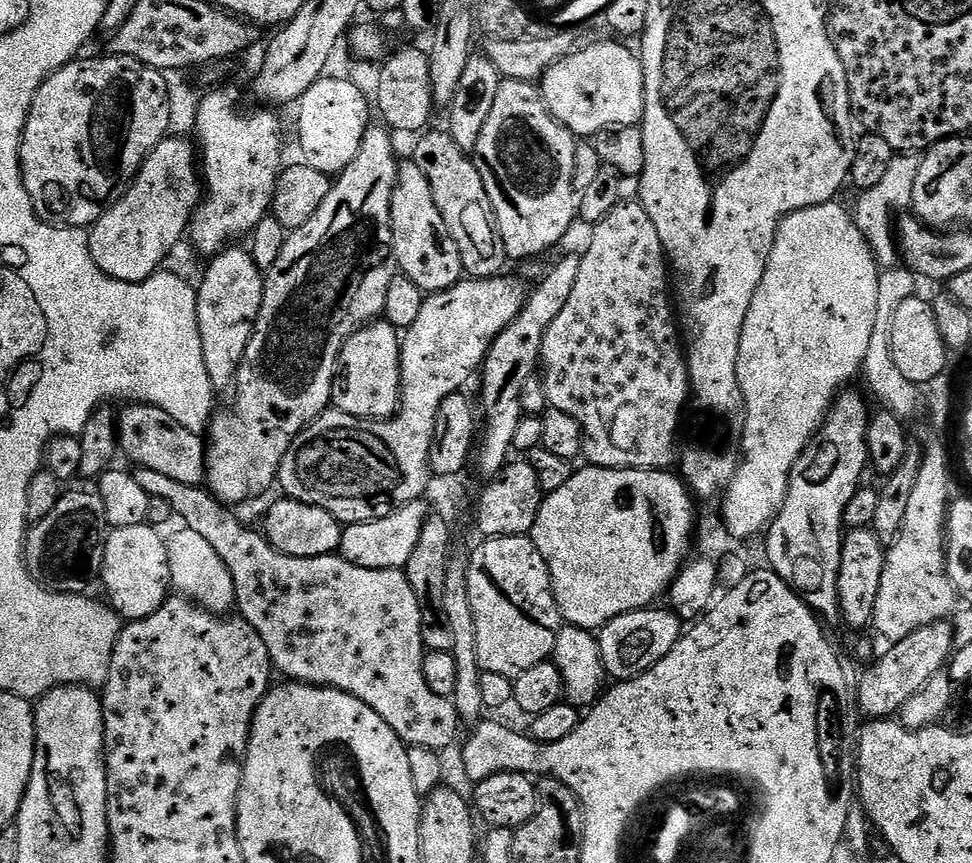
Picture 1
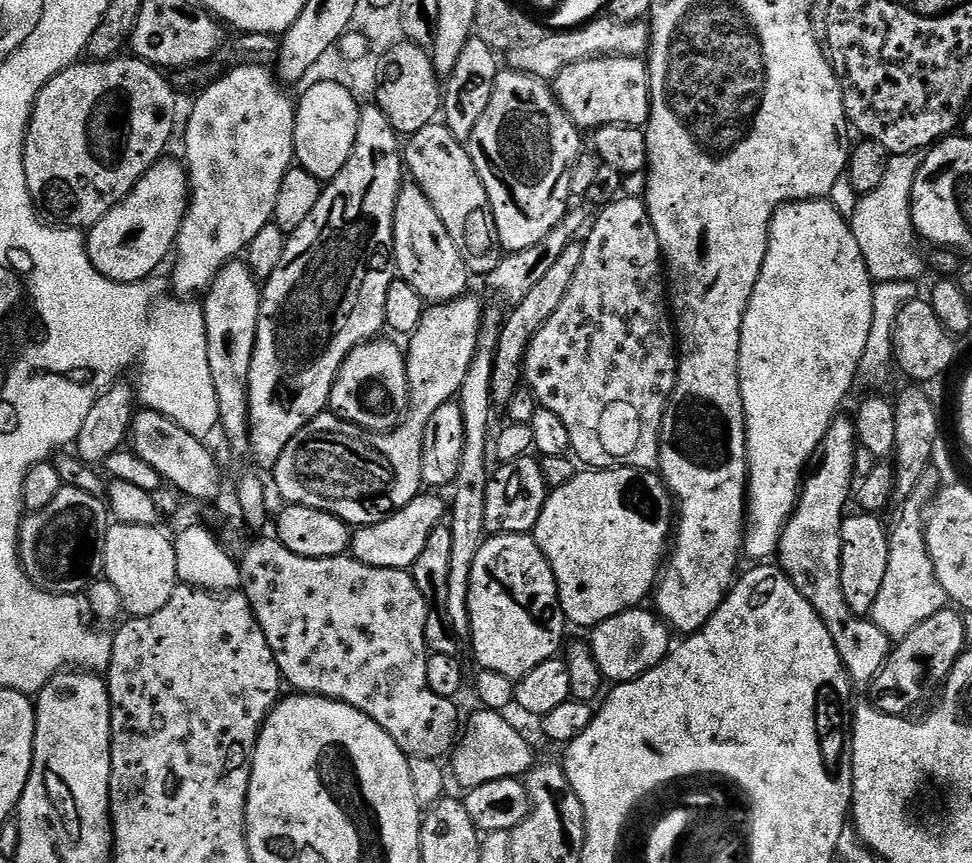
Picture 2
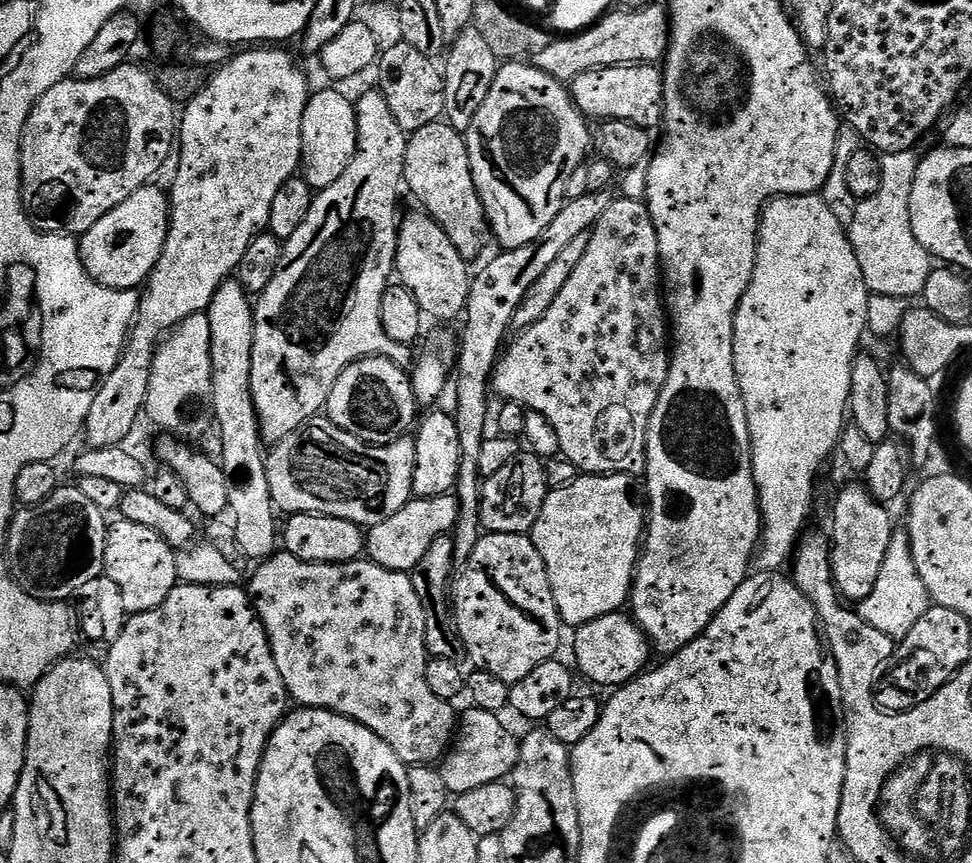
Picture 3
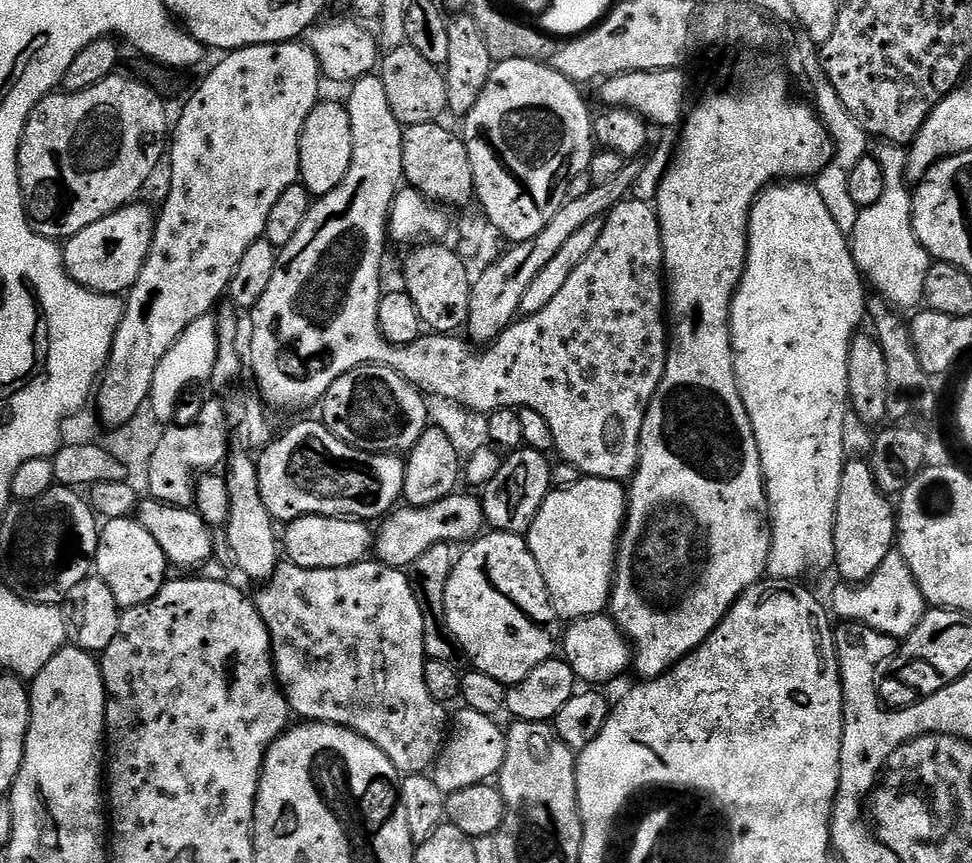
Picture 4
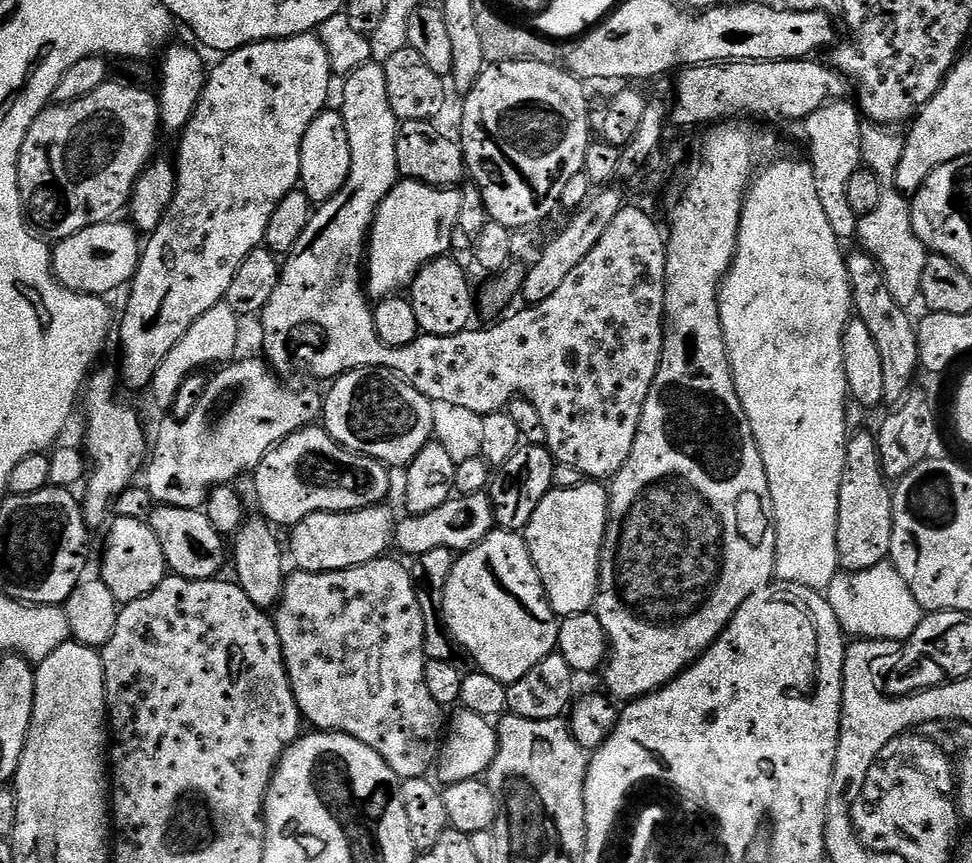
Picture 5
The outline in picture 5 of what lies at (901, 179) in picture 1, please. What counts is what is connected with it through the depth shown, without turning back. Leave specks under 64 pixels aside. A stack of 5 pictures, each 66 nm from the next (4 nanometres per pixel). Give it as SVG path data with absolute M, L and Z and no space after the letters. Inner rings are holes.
M864 122L861 126L861 154L863 163L872 171L878 174L880 181L884 183L885 189L880 199L880 204L874 206L874 210L870 214L859 217L856 235L858 237L859 247L865 252L869 252L876 259L878 266L882 270L882 274L886 278L886 286L890 286L890 294L894 294L894 298L899 304L912 306L920 300L920 287L922 286L922 270L926 270L926 262L930 255L928 247L925 246L918 238L918 234L912 225L912 209L909 201L905 199L899 191L892 192L892 187L897 187L897 168L900 159L904 153L904 136L899 131L893 130L891 127L885 126L880 122Z

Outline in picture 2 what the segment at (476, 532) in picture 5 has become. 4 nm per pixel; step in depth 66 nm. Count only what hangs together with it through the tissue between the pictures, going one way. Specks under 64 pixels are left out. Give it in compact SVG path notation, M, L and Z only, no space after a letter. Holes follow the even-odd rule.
M421 494L415 496L402 510L398 510L382 522L357 527L350 536L350 555L366 566L411 569L418 554L422 554L422 546L426 546L426 538L434 529L445 523L445 501L443 504L436 496L439 495Z

